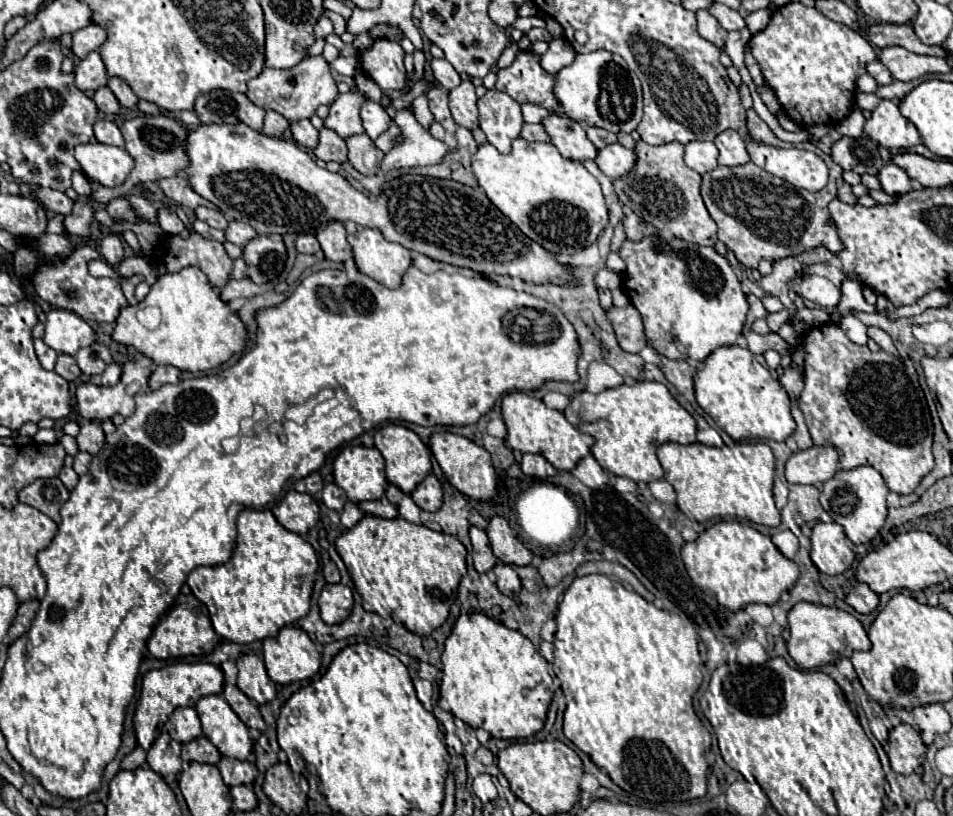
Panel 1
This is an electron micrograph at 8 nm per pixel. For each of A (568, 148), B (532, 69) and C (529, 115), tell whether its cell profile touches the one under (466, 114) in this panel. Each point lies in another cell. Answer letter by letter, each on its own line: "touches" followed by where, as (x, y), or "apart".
A: apart
B: apart
C: apart

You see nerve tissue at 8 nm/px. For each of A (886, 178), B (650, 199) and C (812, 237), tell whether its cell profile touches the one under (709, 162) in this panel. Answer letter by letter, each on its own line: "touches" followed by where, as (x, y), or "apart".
A: apart
B: touches (687, 165)
C: touches (709, 171)

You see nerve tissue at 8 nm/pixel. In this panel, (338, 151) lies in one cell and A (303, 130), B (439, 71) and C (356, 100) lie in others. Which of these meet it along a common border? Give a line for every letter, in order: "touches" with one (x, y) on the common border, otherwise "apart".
A: touches (317, 141)
B: apart
C: touches (335, 133)

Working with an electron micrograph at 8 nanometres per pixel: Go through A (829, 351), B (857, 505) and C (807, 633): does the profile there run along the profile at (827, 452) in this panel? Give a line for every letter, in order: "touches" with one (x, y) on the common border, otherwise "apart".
A: touches (833, 447)
B: touches (830, 477)
C: apart

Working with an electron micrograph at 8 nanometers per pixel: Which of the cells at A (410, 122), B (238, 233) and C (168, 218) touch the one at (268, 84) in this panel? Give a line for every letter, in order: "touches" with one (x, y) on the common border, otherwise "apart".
A: apart
B: apart
C: apart

